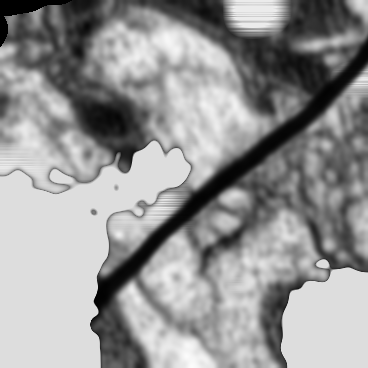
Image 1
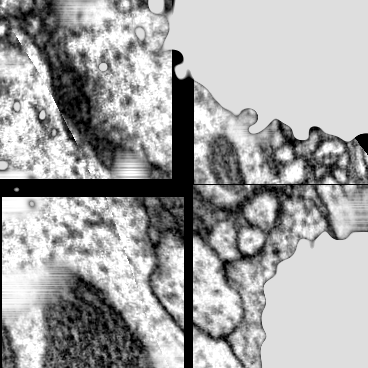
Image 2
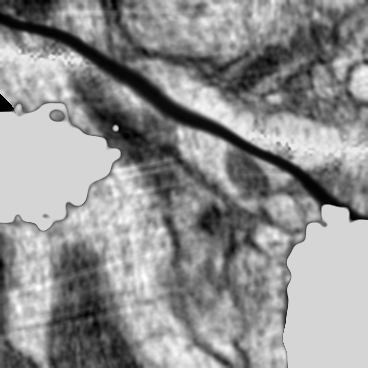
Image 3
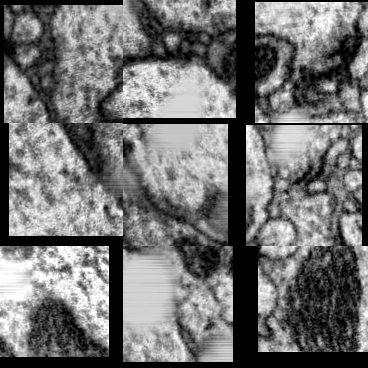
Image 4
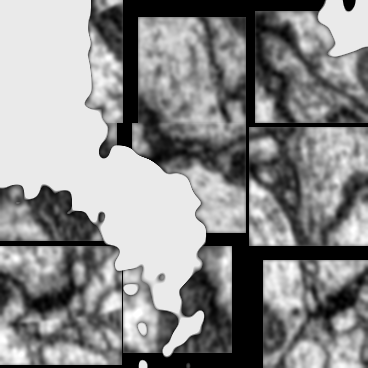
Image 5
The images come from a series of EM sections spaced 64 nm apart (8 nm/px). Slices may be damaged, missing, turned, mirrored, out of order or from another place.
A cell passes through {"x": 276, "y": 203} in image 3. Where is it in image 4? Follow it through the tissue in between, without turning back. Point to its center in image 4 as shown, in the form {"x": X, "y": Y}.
{"x": 276, "y": 233}

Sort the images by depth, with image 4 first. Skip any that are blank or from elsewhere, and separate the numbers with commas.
4, 5, 3, 2, 1

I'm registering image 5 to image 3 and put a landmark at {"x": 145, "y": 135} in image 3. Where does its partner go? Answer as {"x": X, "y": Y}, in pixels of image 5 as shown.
{"x": 263, "y": 27}

